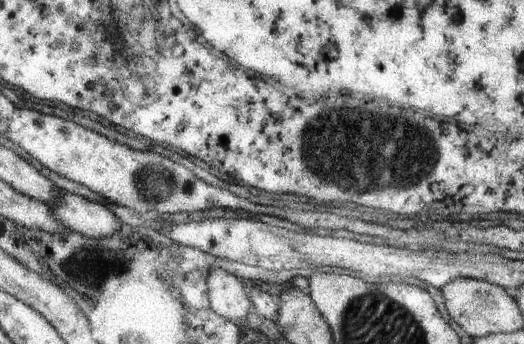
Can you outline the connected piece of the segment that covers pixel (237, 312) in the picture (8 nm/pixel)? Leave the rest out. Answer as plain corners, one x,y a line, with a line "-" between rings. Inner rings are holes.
215,268
208,278
211,306
229,320
243,320
251,308
250,298
245,296
239,279
223,268

